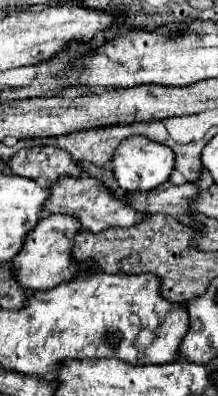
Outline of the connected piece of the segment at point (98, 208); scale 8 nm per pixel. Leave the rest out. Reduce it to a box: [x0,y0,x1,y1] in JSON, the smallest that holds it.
[43,177,143,231]

